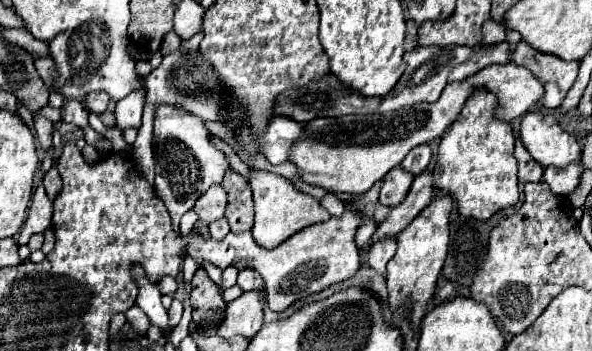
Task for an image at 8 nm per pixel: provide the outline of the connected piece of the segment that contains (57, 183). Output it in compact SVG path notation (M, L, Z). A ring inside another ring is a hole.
M53 167L47 175L45 175L45 189L47 189L47 195L49 195L49 199L55 199L57 195L59 195L59 191L61 191L61 177L59 177L59 171L57 171L57 167Z

